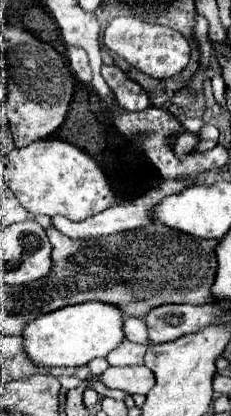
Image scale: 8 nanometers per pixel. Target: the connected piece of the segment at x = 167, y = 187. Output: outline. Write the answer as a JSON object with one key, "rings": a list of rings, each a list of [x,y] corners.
{"rings":[[[165,180],[159,188],[153,188],[149,190],[145,196],[141,198],[135,198],[131,202],[119,202],[111,208],[107,208],[105,212],[97,214],[97,216],[89,216],[87,220],[81,220],[81,222],[73,222],[65,216],[55,216],[53,218],[53,226],[63,232],[65,236],[73,238],[73,240],[89,240],[89,238],[99,238],[99,236],[111,236],[111,234],[117,234],[117,232],[125,232],[125,230],[133,230],[133,228],[141,228],[145,224],[149,224],[149,208],[153,208],[153,204],[157,200],[163,200],[165,196],[169,196],[171,192],[181,192],[185,186],[189,186],[191,182],[187,180]]]}

